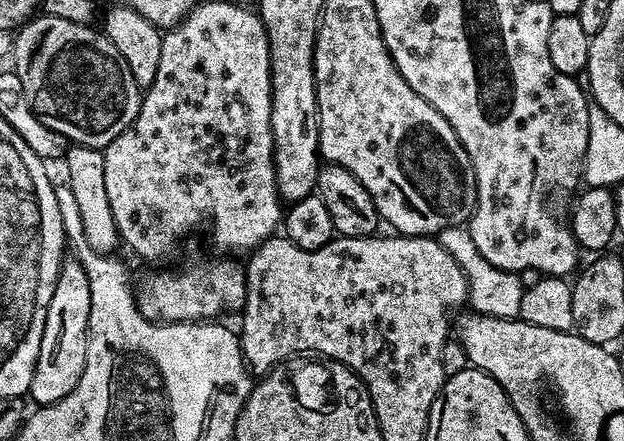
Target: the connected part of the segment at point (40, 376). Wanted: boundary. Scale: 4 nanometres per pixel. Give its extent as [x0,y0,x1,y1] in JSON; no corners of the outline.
[28,256,90,407]

